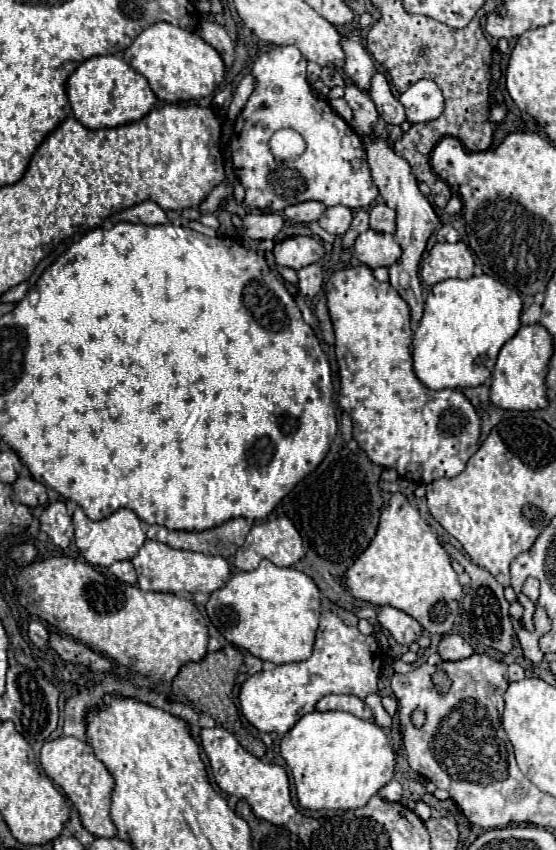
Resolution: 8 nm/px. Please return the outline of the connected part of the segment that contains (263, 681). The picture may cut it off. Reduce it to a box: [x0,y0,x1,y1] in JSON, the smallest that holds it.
[240,612,382,734]

